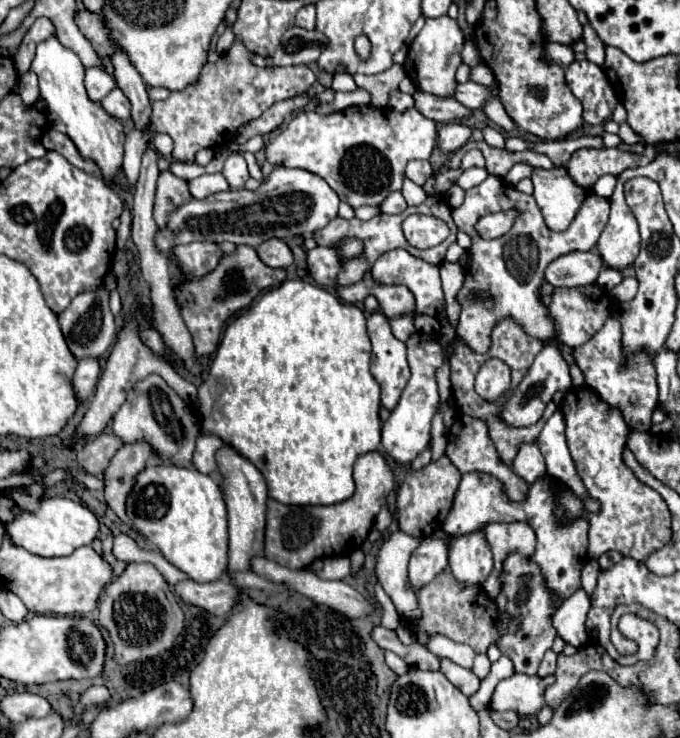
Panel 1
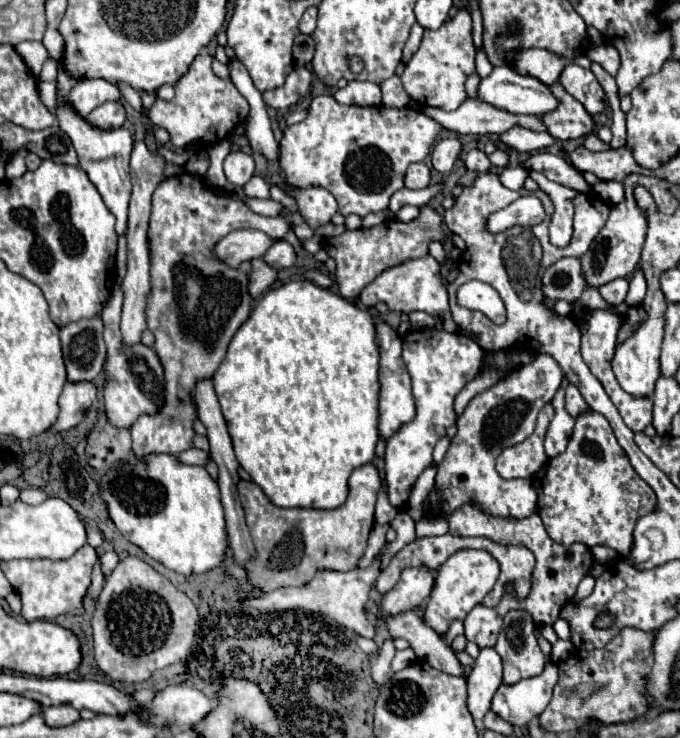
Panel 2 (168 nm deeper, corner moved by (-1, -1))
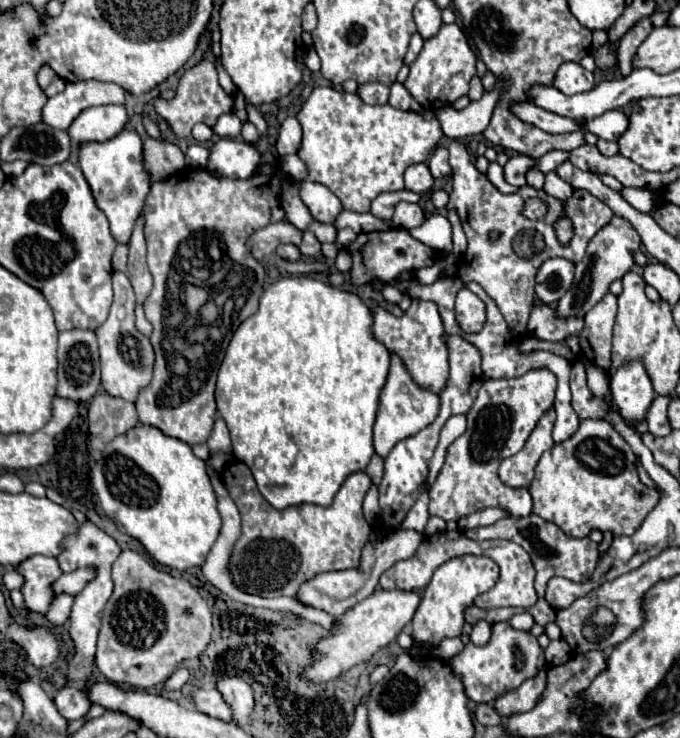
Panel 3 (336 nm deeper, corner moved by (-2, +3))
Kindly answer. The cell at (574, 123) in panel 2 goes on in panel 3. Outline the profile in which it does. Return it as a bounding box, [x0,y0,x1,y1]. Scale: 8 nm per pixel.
[584,110,628,142]

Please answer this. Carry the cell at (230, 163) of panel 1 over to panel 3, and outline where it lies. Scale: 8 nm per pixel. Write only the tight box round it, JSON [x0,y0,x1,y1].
[208,138,260,178]

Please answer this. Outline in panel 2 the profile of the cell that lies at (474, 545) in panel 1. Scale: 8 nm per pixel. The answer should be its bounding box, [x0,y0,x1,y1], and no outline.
[425,548,499,636]

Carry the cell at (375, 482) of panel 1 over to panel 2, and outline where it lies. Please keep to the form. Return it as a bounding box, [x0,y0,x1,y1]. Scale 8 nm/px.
[239,464,383,592]

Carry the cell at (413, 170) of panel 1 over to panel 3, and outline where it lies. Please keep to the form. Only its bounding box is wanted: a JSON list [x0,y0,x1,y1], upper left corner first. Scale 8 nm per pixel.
[404,164,434,196]

